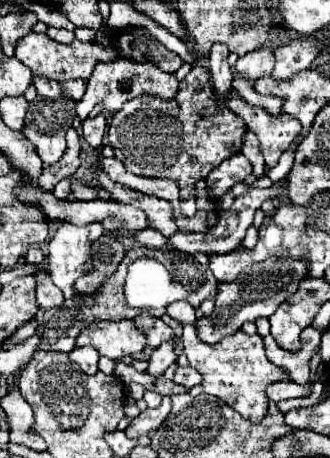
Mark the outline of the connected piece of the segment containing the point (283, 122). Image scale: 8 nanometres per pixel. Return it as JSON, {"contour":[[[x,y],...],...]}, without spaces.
{"contour":[[[232,96],[230,104],[226,104],[226,106],[234,114],[244,118],[248,124],[248,130],[252,130],[258,136],[260,148],[262,148],[262,154],[264,154],[268,166],[276,166],[280,154],[284,150],[288,150],[288,146],[292,144],[296,134],[300,134],[300,130],[302,130],[298,120],[294,120],[292,116],[286,116],[286,114],[270,116],[264,108],[250,106],[240,96]]]}

